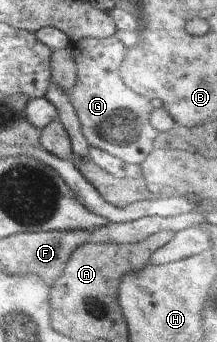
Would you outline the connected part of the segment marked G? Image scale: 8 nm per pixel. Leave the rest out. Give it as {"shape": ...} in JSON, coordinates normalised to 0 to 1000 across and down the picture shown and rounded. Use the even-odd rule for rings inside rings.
{"shape":[[[373,108],[327,126],[318,161],[355,196],[364,243],[346,266],[327,266],[318,289],[355,325],[355,348],[373,354],[382,401],[429,424],[456,430],[576,477],[641,482],[677,465],[705,436],[705,406],[724,401],[714,371],[687,360],[696,301],[576,254],[548,196],[576,173],[585,137],[539,114],[438,114],[438,108]]]}

